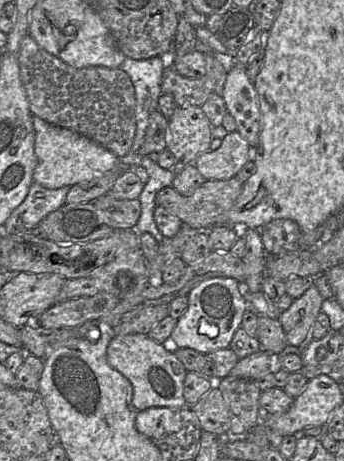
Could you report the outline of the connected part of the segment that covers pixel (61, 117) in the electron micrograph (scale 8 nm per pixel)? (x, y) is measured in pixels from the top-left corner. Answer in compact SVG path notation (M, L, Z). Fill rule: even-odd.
M29 33L21 41L18 63L33 115L84 135L118 158L129 153L136 131L136 98L132 81L125 71L104 66L70 66L42 48Z

